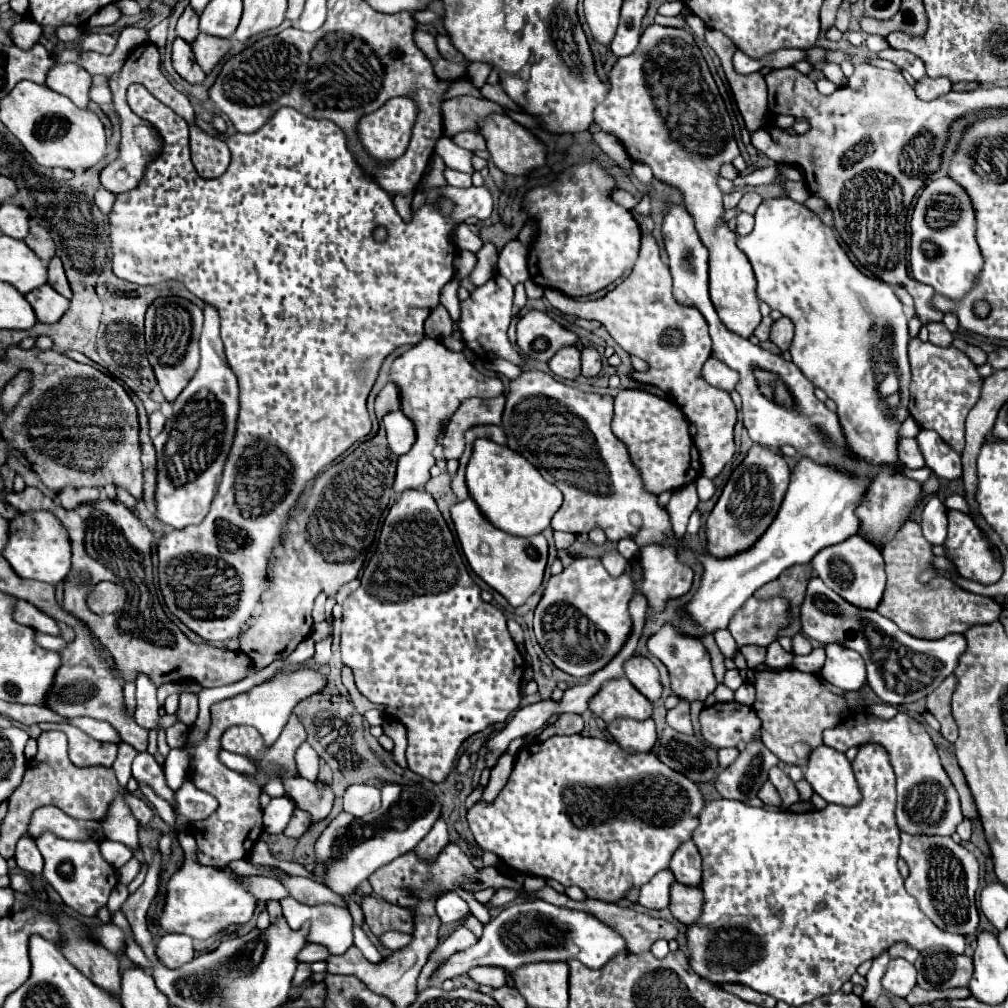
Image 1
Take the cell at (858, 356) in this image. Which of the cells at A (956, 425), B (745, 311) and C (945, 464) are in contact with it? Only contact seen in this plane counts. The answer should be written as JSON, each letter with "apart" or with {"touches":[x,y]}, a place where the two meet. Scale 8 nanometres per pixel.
{"A":{"touches":[911,377]},"B":{"touches":[751,267]},"C":{"touches":[930,468]}}

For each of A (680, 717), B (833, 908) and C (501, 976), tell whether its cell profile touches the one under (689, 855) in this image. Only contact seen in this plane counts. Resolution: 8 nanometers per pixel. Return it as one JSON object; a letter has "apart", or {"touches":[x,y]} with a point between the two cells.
{"A":"apart","B":{"touches":[701,860]},"C":"apart"}

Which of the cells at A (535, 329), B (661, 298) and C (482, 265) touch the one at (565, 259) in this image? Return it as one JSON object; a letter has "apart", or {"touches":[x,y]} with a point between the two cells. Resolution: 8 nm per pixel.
{"A":"apart","B":{"touches":[564,293]},"C":"apart"}

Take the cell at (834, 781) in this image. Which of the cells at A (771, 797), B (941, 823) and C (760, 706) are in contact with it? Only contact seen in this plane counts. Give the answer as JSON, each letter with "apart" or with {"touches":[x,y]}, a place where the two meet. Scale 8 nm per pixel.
{"A":"apart","B":{"touches":[833,748]},"C":{"touches":[810,755]}}

